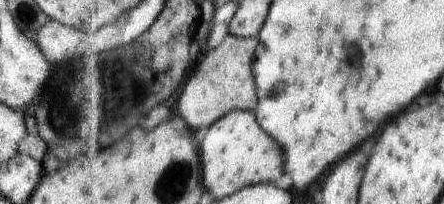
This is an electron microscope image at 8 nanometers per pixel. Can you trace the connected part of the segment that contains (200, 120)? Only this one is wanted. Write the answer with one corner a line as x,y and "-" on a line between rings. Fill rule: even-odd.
229,35
227,40
219,48
214,48
205,56
200,64
197,64
195,76
191,76
191,80
187,82
187,88
179,100
179,110
181,110
181,118
183,124
187,125
192,130
200,130
201,128
211,128
213,124
219,122
221,117
235,112
235,110
253,111
256,112
259,108
259,92
260,88
257,84
257,79
254,71
256,62
256,52
261,44
261,37
243,38
235,35

